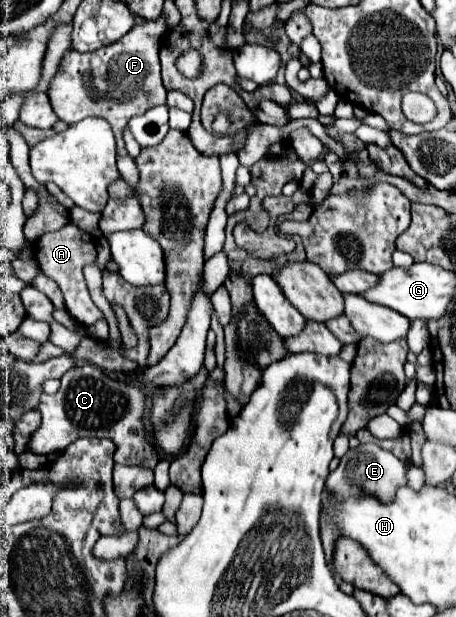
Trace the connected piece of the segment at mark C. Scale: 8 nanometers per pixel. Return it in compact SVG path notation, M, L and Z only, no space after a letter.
M90 363L76 365L74 369L66 371L66 375L62 377L62 387L54 395L42 393L38 405L38 411L42 413L42 425L32 435L30 451L48 455L54 451L64 451L78 437L108 437L118 447L116 463L154 469L154 465L158 463L158 453L146 439L144 403L146 395L138 385L118 381Z

